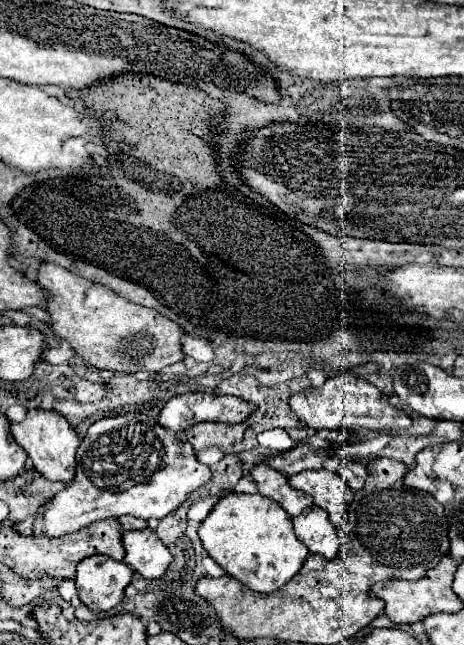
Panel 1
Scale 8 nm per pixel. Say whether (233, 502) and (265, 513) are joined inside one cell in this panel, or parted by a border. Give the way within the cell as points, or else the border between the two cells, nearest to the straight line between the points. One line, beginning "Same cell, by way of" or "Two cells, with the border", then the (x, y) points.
Same cell, by way of (258, 517)

